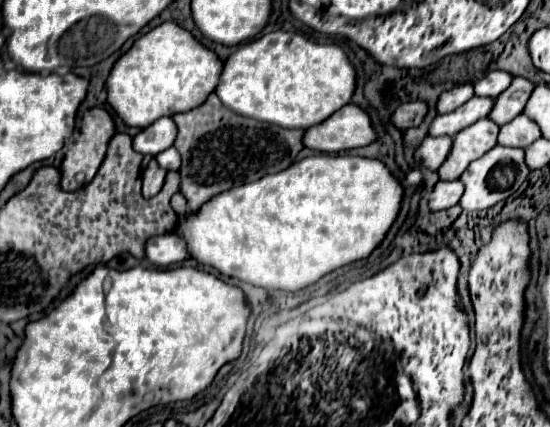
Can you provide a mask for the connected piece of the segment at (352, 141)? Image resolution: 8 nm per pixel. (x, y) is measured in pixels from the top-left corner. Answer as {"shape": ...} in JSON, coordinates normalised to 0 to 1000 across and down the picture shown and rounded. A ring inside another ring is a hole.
{"shape":[[[633,244],[604,267],[585,290],[556,304],[553,337],[578,356],[622,356],[655,342],[669,342],[687,328],[676,281],[665,258],[647,244]]]}

